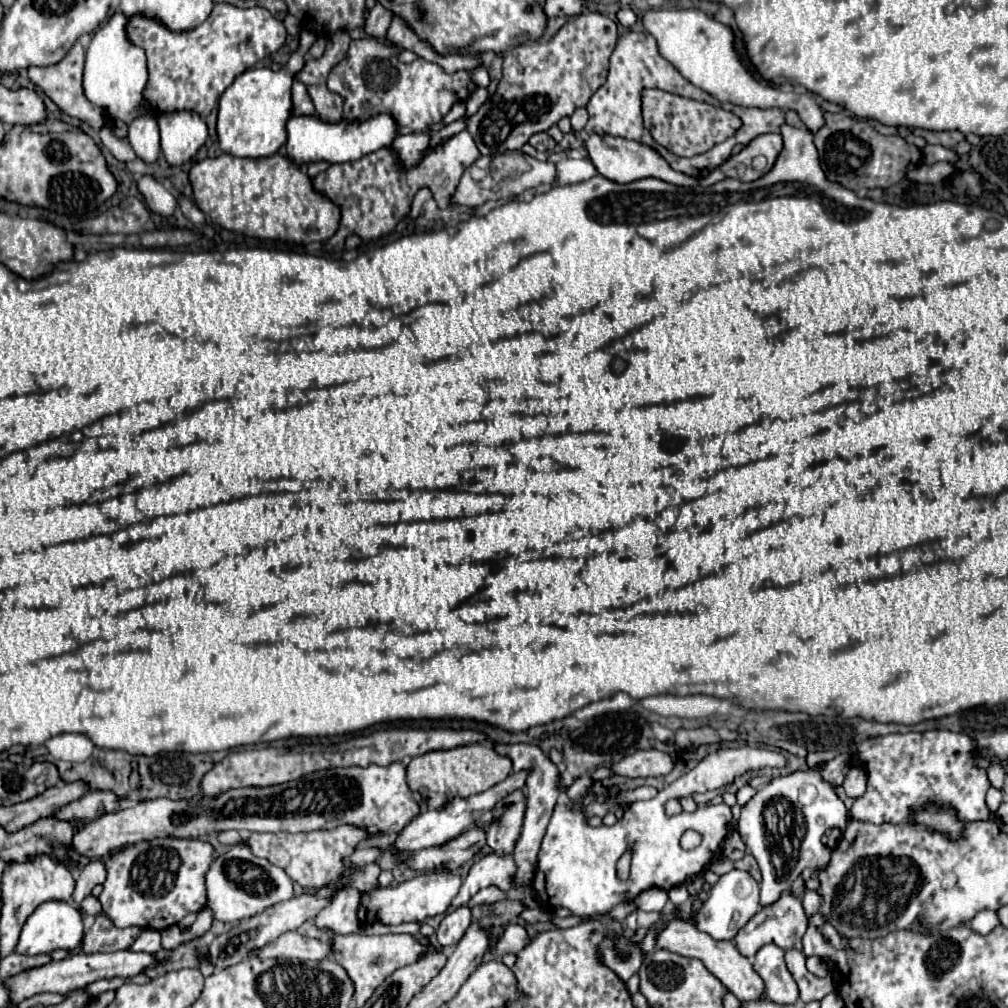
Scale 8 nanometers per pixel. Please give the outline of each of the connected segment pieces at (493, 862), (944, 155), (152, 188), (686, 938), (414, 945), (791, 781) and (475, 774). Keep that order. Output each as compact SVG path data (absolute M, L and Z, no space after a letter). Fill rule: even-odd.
M486 854L476 860L462 884L462 892L458 892L450 910L466 906L474 894L488 886L496 886L500 890L510 890L516 886L516 864L512 856Z
M926 146L924 148L924 160L950 160L954 162L956 160L956 154L954 150L948 150L948 148L942 148L942 146Z
M140 176L138 178L138 190L146 198L146 204L152 212L156 212L160 216L170 216L174 212L176 198L154 176Z
M672 920L668 928L658 936L658 946L670 952L676 952L686 958L700 960L708 972L712 972L738 1000L760 1000L762 998L762 978L754 972L748 958L744 958L736 948L734 942L718 942L704 932L698 932L692 924L682 920Z
M354 934L354 936L334 936L332 942L336 954L334 960L338 960L338 964L348 972L352 984L354 984L354 996L356 996L356 1006L362 1006L372 994L374 990L384 982L386 976L390 976L394 970L398 970L400 966L412 964L416 962L418 954L422 950L430 952L430 948L418 944L410 934L386 934L386 936L362 936L362 934Z
M818 770L780 776L760 788L760 792L742 808L742 816L736 826L748 846L748 852L756 858L762 870L760 904L766 906L778 900L778 896L792 886L804 868L826 868L830 862L830 850L820 842L820 838L828 828L846 828L846 824L846 806L836 796L834 788L822 780Z
M468 744L452 750L426 752L412 758L406 766L406 782L410 790L416 790L428 802L428 808L440 808L454 796L470 796L492 788L502 782L512 772L512 762L506 756L500 756L488 744ZM440 786L440 788L438 788Z

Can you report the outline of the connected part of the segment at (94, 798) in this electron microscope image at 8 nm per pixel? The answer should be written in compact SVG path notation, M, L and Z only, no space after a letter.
M88 790L82 798L62 806L54 812L54 818L64 822L86 822L96 820L104 812L118 810L118 798L112 792L100 792L100 790Z

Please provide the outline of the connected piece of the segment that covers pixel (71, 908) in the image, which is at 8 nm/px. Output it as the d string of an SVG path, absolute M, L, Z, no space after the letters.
M46 902L38 906L38 910L28 918L20 932L20 940L16 944L18 954L36 956L36 954L52 954L54 950L74 950L82 940L82 914L74 904L68 902Z

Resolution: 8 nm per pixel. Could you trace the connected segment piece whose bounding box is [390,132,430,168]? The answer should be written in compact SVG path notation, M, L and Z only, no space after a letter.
M416 132L416 134L398 136L398 140L394 140L394 144L390 148L394 148L394 152L398 152L398 158L402 160L402 164L406 168L410 168L422 158L422 144L430 144L430 136L424 132Z

